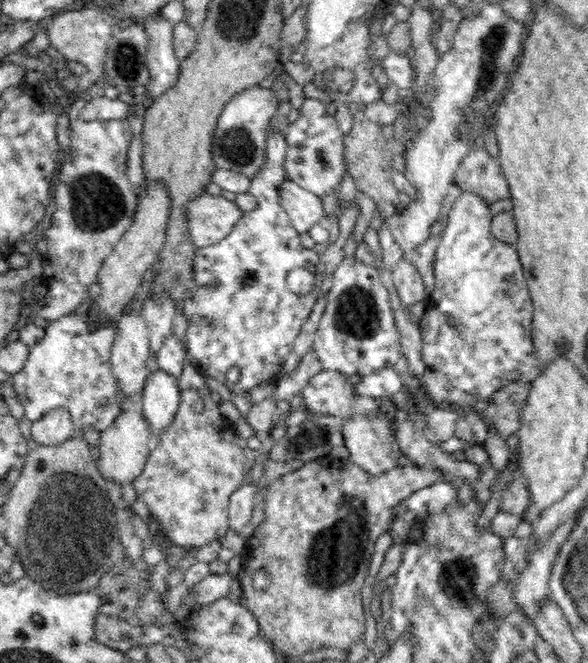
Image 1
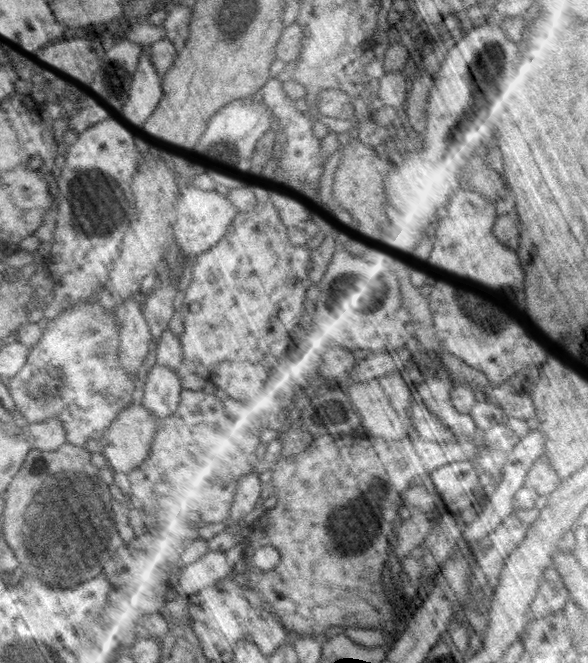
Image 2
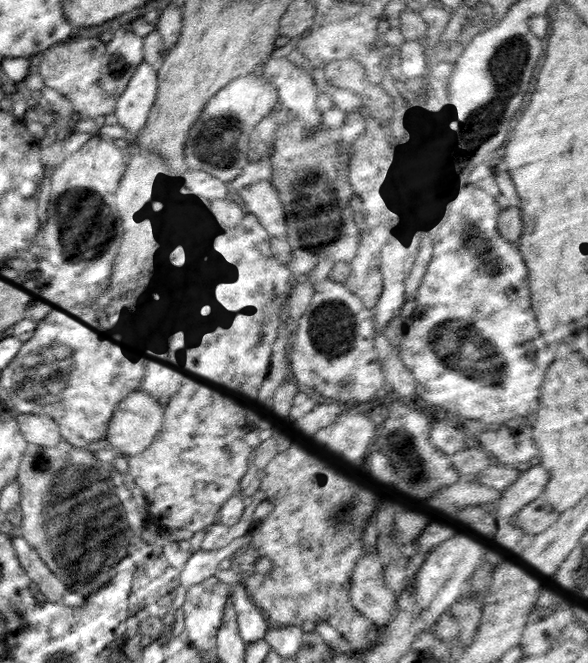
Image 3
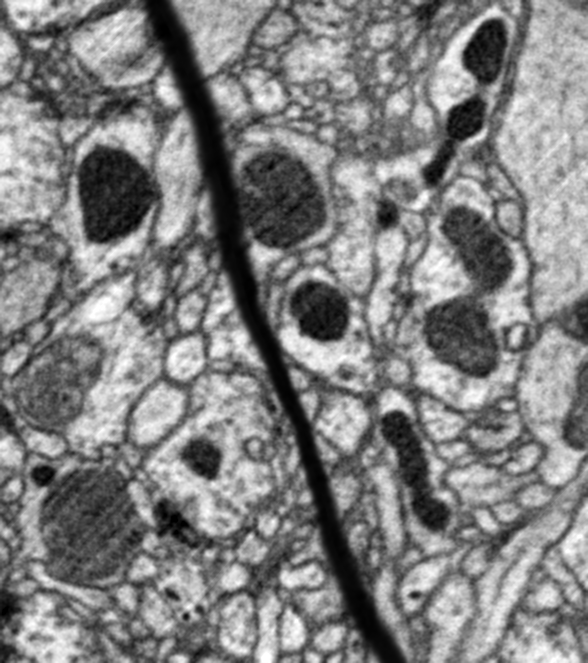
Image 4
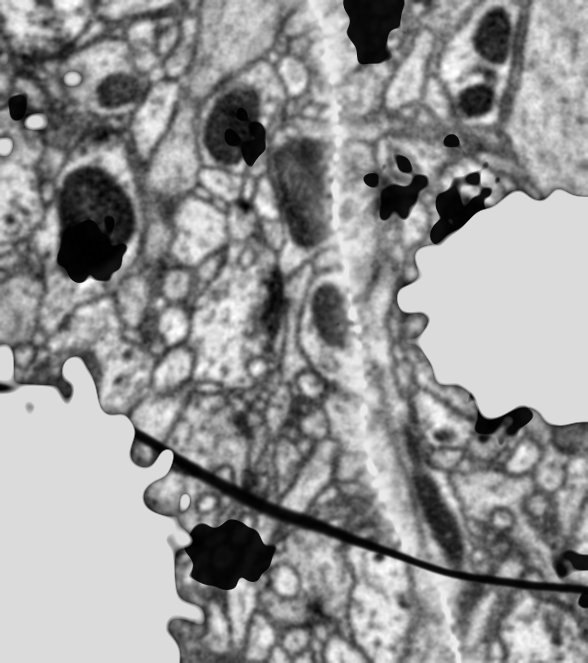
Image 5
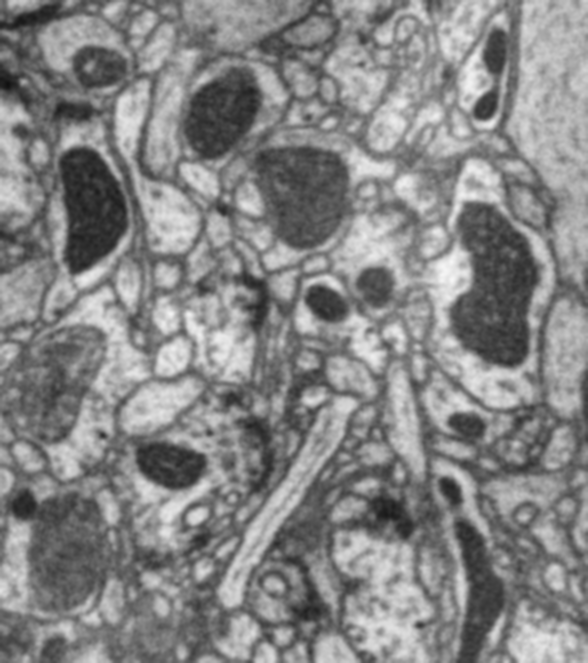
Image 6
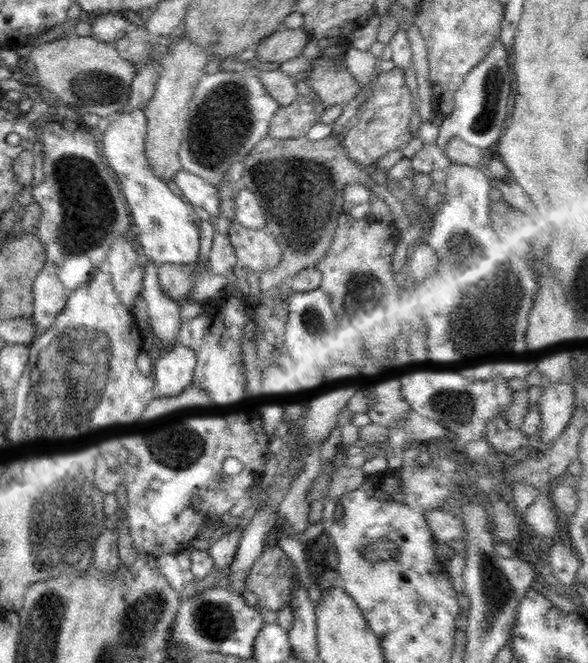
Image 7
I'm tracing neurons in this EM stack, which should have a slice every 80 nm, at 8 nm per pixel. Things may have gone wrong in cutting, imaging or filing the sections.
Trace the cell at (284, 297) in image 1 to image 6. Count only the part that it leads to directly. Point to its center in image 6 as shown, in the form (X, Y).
(222, 321)

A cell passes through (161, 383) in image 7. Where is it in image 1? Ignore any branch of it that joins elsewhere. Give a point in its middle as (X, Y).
(160, 400)

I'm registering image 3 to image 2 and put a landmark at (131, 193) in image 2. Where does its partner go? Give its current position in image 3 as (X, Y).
(120, 214)

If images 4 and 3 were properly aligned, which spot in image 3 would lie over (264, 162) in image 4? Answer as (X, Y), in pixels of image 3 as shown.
(295, 159)

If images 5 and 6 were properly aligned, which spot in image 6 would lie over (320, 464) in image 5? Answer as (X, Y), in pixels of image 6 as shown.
(329, 430)

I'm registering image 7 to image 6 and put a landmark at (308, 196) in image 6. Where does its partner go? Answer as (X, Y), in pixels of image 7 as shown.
(303, 206)

